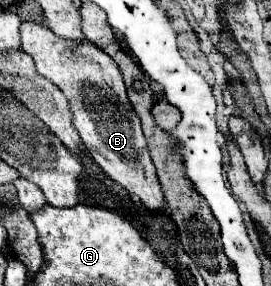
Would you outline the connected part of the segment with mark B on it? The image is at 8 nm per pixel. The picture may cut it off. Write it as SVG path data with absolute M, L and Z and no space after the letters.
M21 23L21 49L35 61L37 71L55 83L67 97L73 125L79 131L89 157L129 193L137 195L145 207L157 211L163 207L163 191L147 151L141 121L127 97L127 89L117 63L89 41L75 43L57 37L49 27L37 23Z

